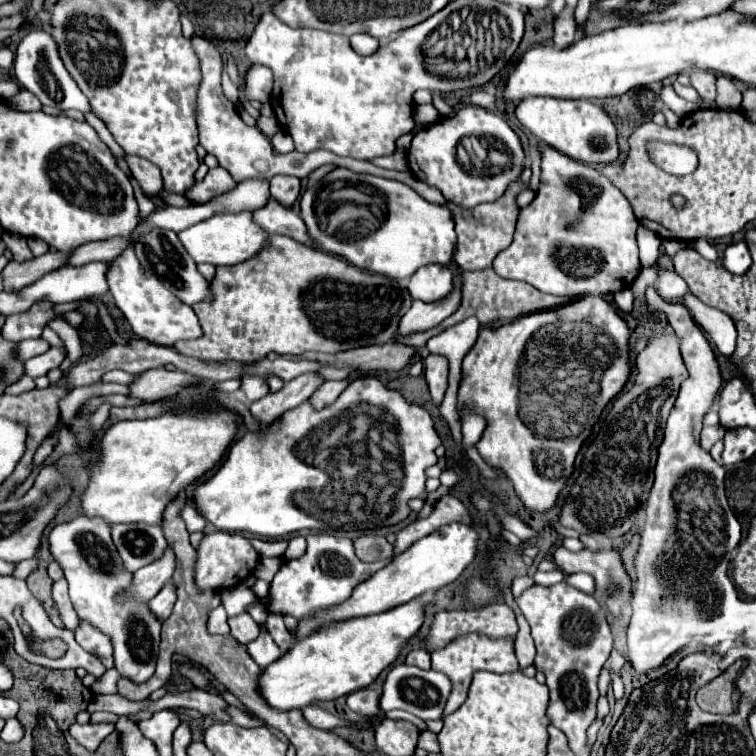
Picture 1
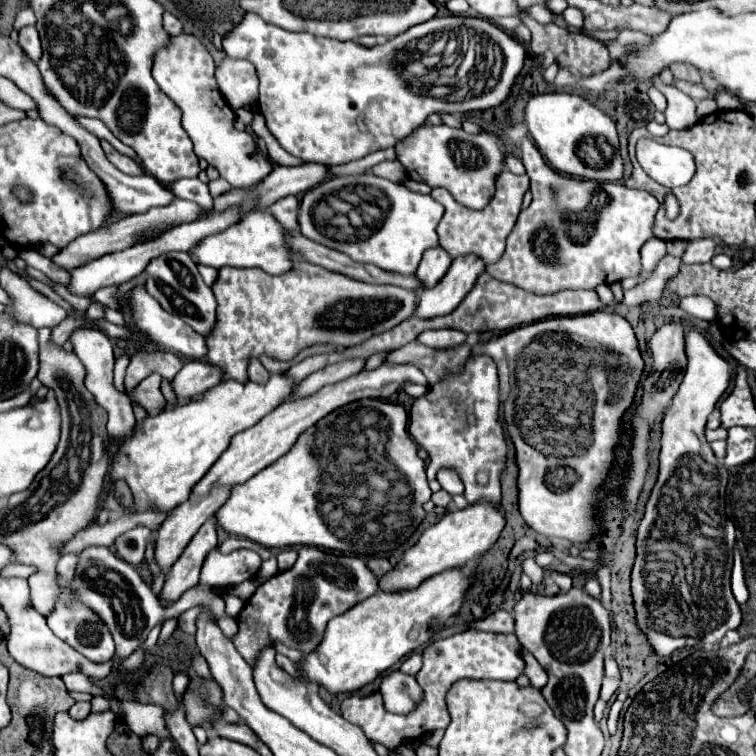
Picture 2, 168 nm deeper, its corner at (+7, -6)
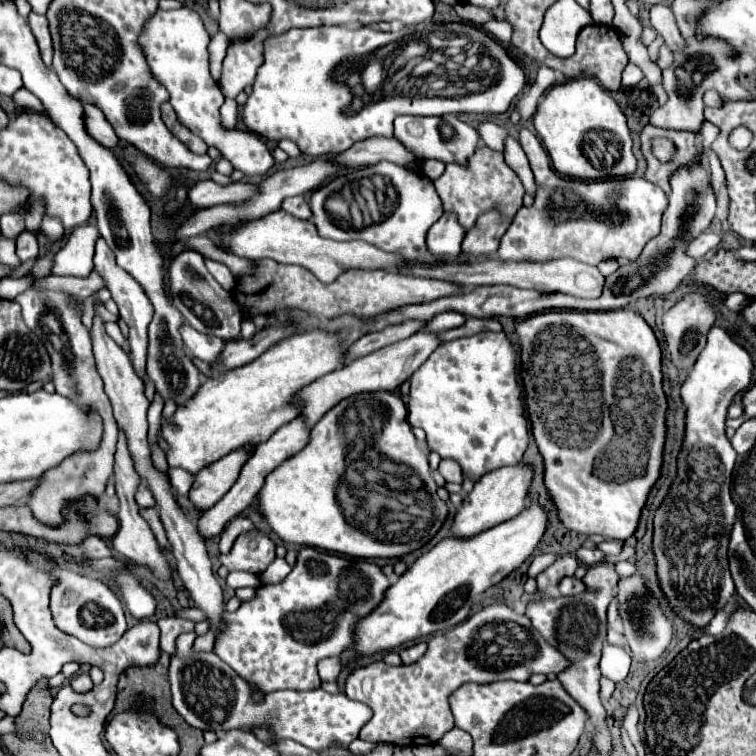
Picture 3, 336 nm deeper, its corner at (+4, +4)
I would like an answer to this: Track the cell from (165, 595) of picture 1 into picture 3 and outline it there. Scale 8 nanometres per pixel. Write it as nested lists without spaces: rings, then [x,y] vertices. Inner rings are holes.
[[[296,418],[296,420],[292,420],[292,422],[284,424],[284,426],[280,426],[266,442],[258,444],[256,450],[254,450],[254,454],[252,454],[252,458],[244,464],[244,468],[242,468],[242,472],[240,472],[236,484],[228,490],[228,494],[224,494],[224,498],[222,498],[218,504],[214,504],[210,510],[206,510],[206,512],[200,516],[200,520],[196,522],[200,536],[202,536],[204,540],[210,540],[210,538],[218,536],[218,534],[224,530],[224,526],[226,526],[232,518],[236,518],[242,510],[246,510],[246,508],[252,504],[252,500],[256,498],[258,490],[262,488],[262,482],[264,482],[266,474],[270,474],[270,470],[274,470],[274,468],[276,468],[280,462],[284,462],[288,456],[296,454],[296,452],[308,442],[308,432],[310,432],[310,428],[302,422],[302,418]]]

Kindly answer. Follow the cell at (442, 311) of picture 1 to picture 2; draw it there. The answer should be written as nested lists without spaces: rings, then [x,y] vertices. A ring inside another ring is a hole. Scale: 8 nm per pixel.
[[[461,256],[459,260],[453,260],[449,272],[439,280],[439,284],[419,294],[415,316],[447,316],[455,306],[459,306],[459,302],[475,286],[475,280],[483,272],[485,264],[477,256]]]

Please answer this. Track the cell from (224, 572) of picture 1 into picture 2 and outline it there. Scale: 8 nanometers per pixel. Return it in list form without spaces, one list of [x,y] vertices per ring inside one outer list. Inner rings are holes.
[[[219,548],[209,552],[201,568],[201,586],[227,588],[255,578],[261,568],[261,556],[253,550],[235,550],[231,554],[221,554]]]

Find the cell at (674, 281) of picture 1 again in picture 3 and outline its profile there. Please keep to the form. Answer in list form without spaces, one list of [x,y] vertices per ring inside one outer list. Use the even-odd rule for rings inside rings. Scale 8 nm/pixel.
[[[724,294],[722,304],[732,312],[740,312],[750,304],[750,298],[744,298],[744,294]]]

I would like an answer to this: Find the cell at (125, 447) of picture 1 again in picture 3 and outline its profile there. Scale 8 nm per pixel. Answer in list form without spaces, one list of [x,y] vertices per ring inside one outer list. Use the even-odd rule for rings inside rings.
[[[312,330],[288,336],[270,346],[254,362],[224,370],[220,376],[206,380],[190,400],[178,406],[174,416],[162,416],[160,434],[168,442],[168,466],[198,474],[204,466],[244,444],[252,442],[256,446],[264,442],[274,432],[274,426],[298,416],[298,410],[292,406],[292,396],[316,378],[342,368],[344,352],[346,346],[336,346],[334,334]]]

